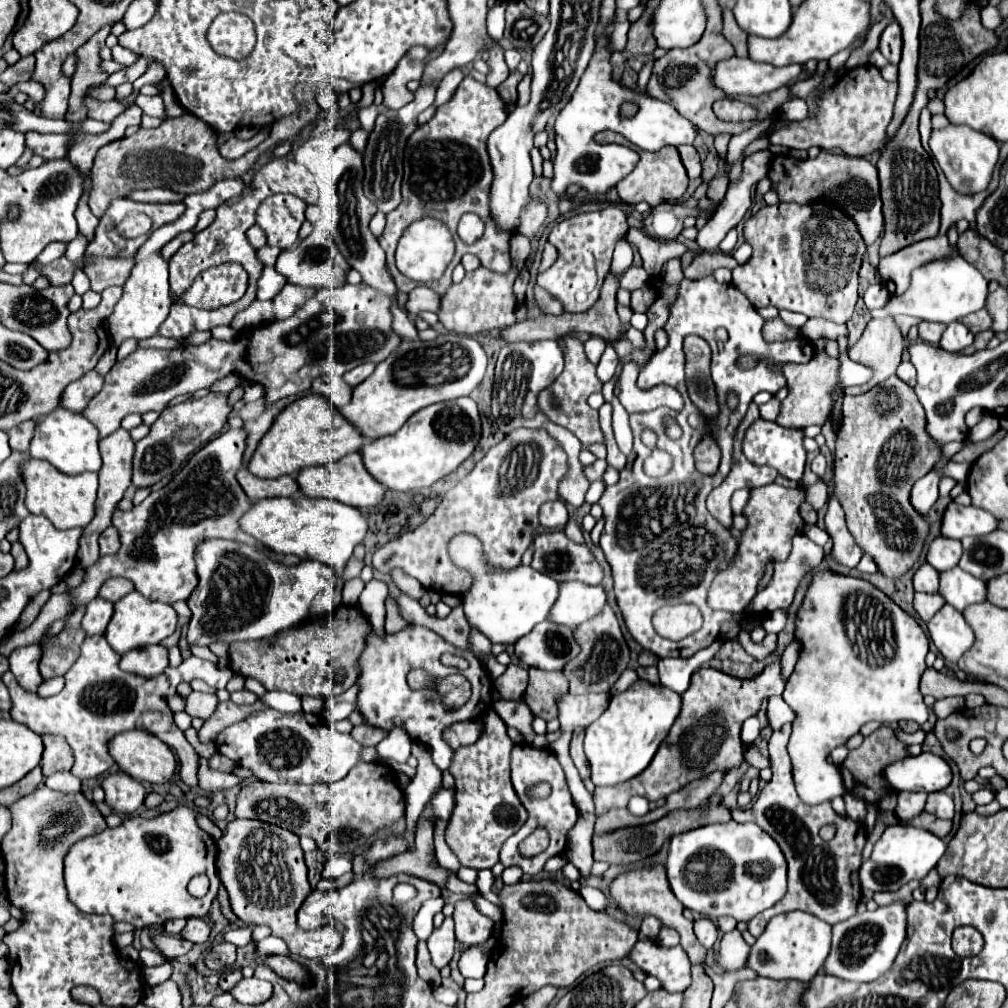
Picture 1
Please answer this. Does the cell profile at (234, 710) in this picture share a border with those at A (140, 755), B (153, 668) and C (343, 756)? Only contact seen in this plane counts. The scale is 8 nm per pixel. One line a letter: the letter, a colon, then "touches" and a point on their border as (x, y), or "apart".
A: apart
B: apart
C: touches (236, 722)

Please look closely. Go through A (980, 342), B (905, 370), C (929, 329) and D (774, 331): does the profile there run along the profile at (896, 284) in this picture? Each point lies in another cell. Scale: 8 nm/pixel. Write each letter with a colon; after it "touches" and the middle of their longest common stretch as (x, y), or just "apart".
A: apart
B: apart
C: apart
D: apart

